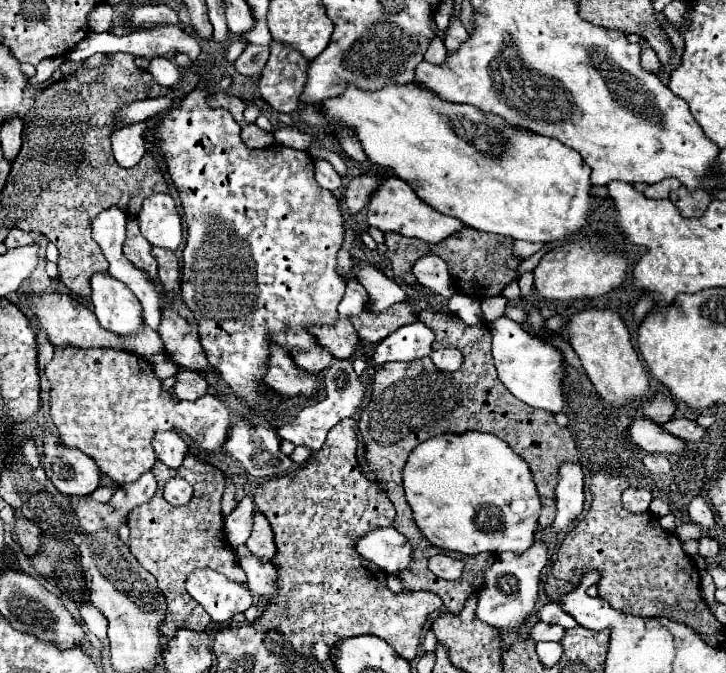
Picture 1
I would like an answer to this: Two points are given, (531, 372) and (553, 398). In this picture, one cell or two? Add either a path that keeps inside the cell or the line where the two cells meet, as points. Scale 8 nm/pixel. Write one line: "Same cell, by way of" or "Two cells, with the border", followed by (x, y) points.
Same cell, by way of (542, 383)

